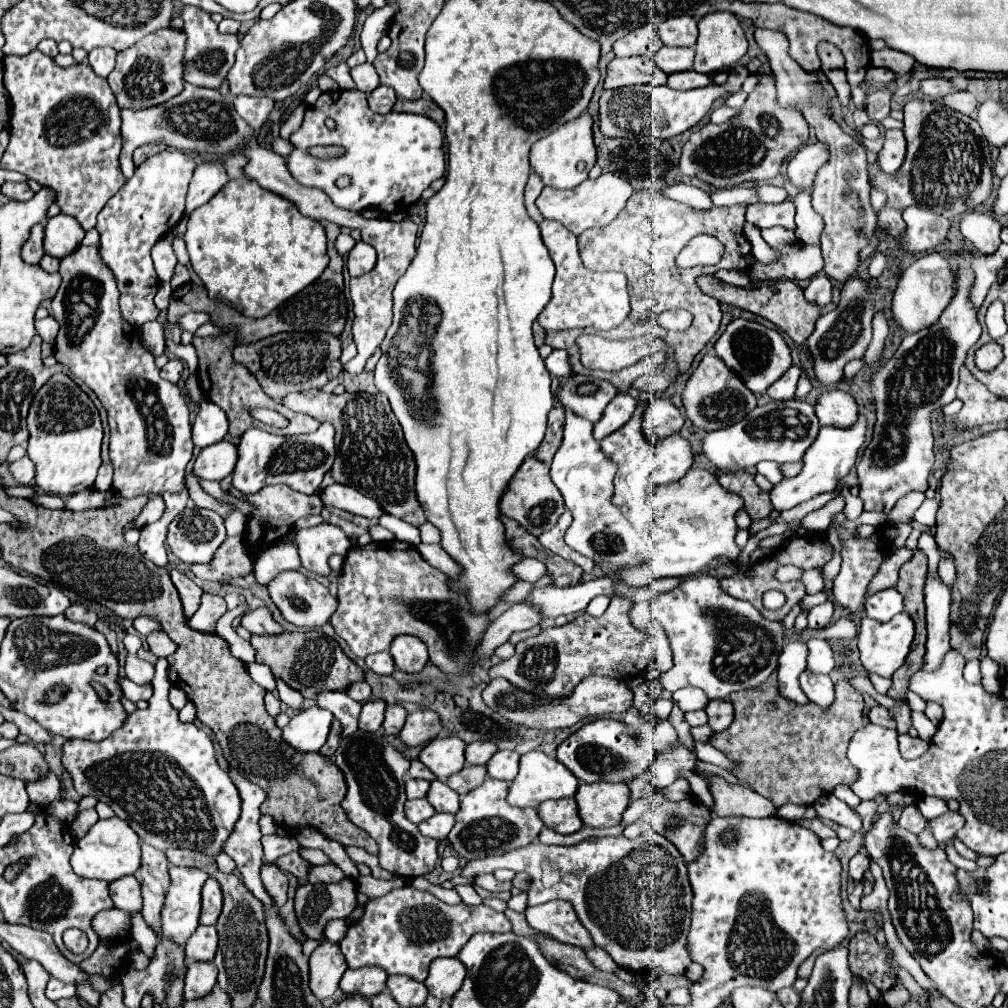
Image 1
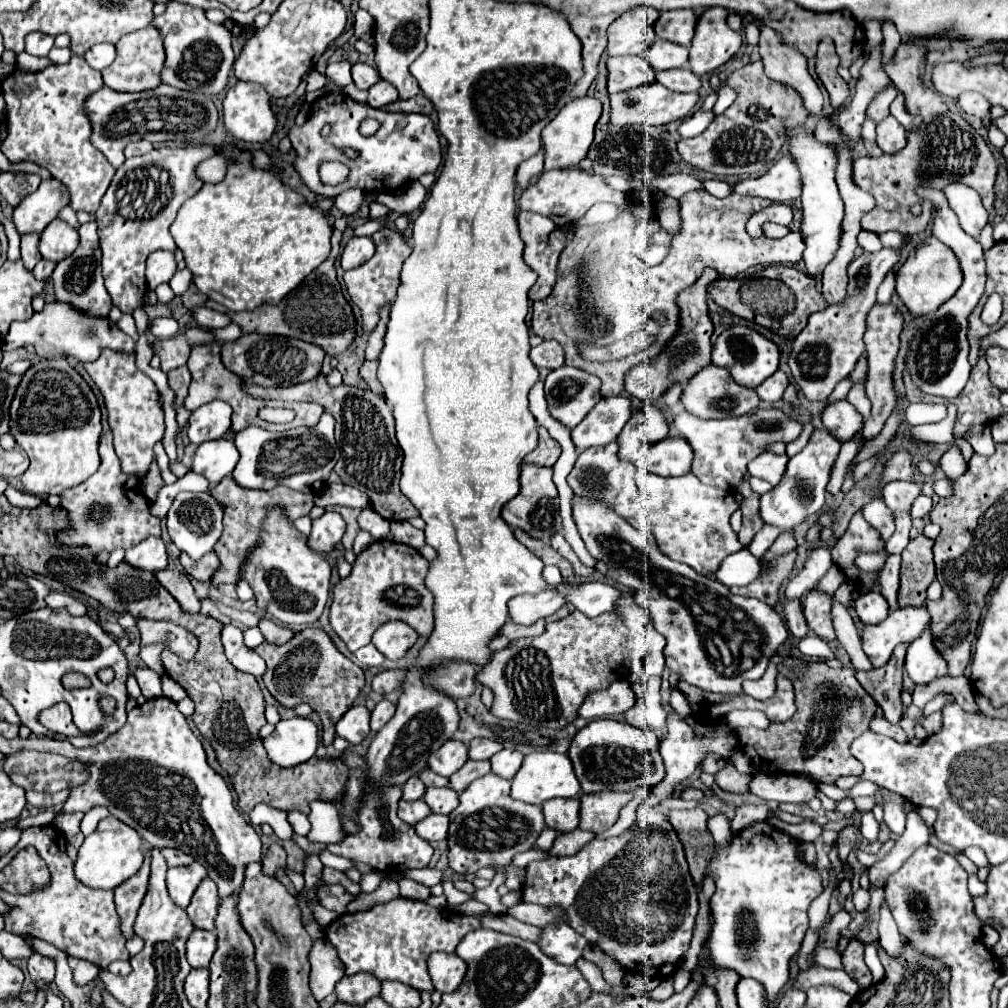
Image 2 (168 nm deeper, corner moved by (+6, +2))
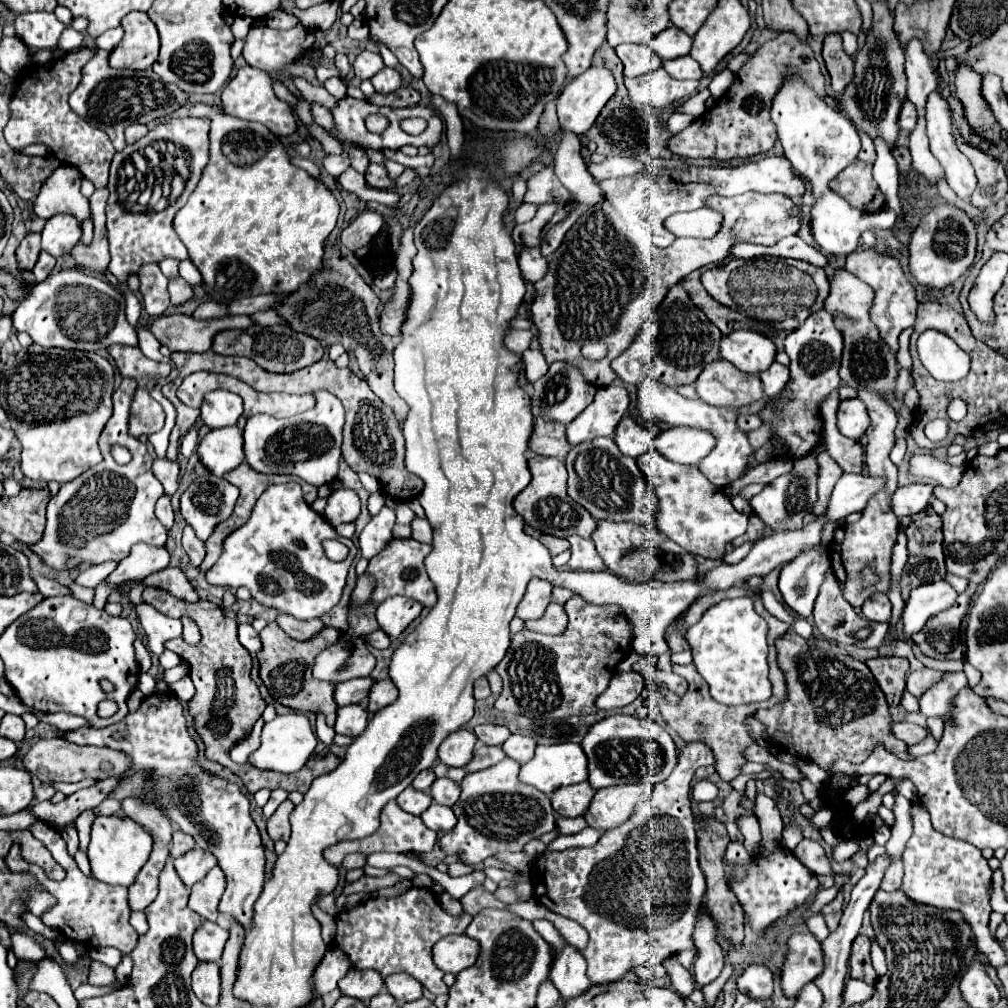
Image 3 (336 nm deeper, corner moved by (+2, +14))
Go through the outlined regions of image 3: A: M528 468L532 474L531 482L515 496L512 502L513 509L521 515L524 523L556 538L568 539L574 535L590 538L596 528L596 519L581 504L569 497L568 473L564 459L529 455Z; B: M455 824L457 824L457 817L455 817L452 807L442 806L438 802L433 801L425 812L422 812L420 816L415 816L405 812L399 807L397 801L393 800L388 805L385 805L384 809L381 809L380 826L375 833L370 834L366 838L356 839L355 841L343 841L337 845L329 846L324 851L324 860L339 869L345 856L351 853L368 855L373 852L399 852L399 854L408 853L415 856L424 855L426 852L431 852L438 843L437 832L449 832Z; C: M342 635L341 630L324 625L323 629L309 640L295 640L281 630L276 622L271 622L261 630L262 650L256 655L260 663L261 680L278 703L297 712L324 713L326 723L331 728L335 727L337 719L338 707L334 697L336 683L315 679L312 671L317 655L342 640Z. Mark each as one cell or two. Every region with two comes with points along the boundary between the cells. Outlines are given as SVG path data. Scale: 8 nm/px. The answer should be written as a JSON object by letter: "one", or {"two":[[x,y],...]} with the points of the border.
{"A":"one","B":{"two":[[420,816],[420,819],[436,833]]},"C":"one"}

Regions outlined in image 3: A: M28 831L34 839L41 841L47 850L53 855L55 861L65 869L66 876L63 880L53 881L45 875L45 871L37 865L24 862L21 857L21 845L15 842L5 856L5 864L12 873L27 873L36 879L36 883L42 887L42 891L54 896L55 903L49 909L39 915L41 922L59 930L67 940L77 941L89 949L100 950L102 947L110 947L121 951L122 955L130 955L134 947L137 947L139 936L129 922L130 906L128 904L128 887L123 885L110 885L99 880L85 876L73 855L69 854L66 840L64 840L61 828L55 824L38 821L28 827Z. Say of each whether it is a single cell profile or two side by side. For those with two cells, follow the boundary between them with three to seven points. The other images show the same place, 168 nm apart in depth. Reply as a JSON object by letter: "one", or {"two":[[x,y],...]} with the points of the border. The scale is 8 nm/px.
{"A":"one"}

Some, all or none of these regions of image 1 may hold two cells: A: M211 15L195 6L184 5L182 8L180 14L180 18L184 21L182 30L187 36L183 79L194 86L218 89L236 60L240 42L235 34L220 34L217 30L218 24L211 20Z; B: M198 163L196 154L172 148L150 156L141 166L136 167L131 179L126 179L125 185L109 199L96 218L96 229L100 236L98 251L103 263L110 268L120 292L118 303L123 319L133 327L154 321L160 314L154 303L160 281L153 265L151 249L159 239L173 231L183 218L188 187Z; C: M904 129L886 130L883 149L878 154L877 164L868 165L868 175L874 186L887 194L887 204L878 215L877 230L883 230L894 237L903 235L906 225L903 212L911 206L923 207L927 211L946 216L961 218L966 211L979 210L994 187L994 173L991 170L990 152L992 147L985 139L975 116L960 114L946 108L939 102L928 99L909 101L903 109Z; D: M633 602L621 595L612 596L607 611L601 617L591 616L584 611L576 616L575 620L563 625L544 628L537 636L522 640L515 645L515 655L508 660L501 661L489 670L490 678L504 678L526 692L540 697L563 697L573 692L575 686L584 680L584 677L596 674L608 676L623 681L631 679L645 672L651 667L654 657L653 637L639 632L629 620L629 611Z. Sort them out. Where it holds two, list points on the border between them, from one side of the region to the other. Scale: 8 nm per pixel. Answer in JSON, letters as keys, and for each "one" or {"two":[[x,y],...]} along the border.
{"A":"one","B":"one","C":{"two":[[904,129],[905,155],[903,163],[893,173],[885,172],[877,164]]},"D":"one"}

